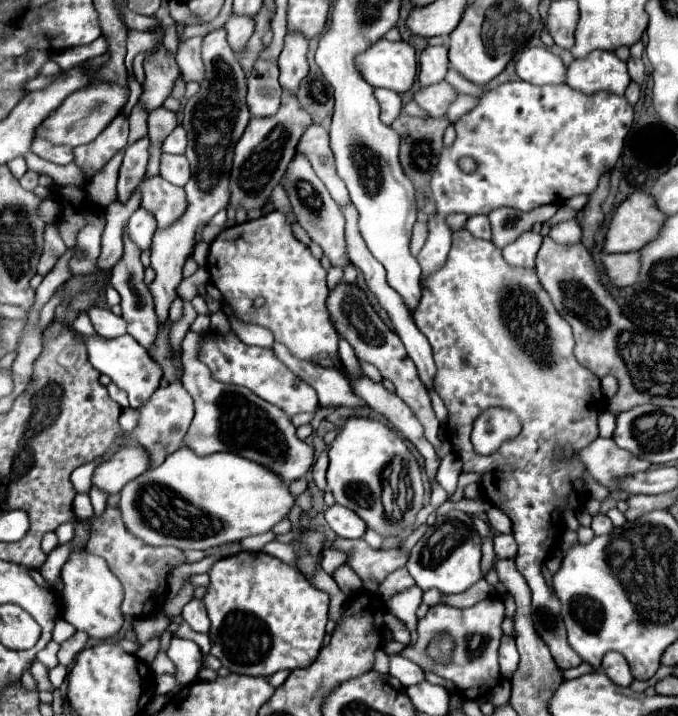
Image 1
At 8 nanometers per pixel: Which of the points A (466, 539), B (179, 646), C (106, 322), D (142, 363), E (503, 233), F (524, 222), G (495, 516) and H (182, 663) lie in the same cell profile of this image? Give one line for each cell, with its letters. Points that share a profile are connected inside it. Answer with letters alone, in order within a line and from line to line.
A
B H
C
D
E F
G

